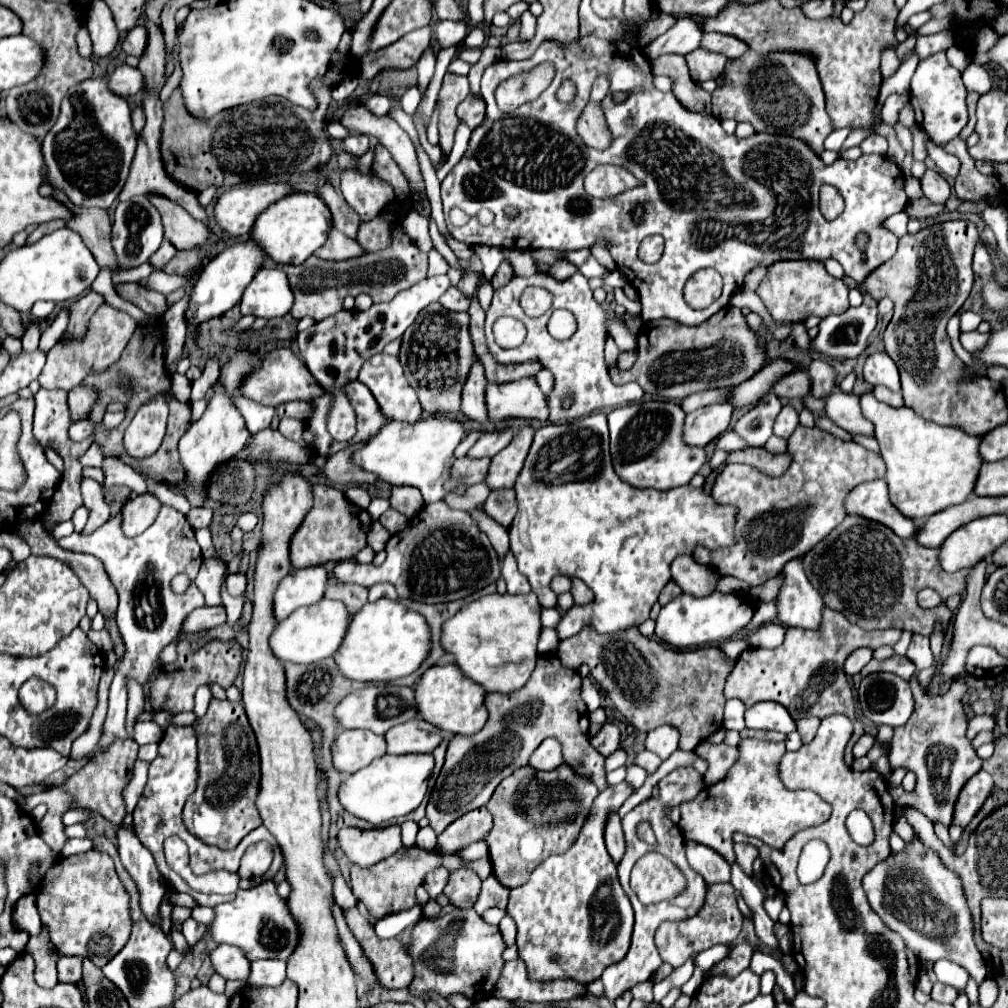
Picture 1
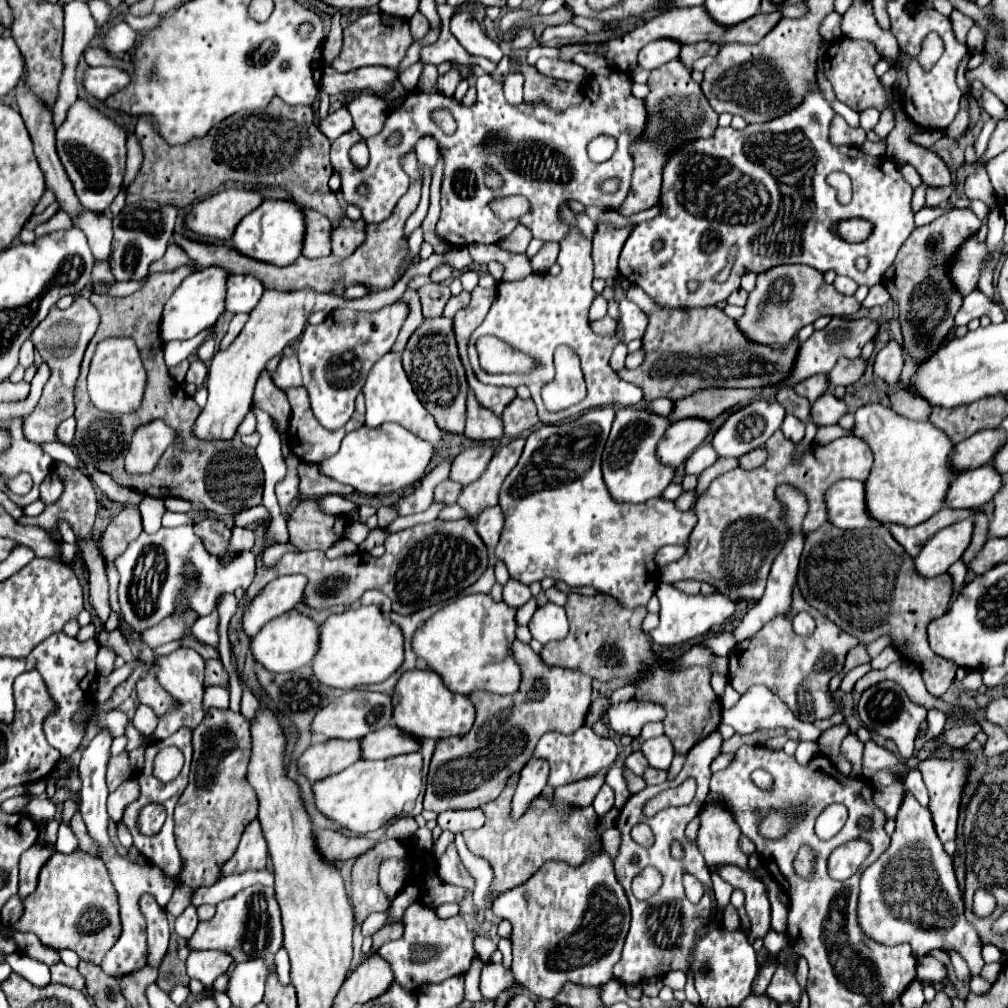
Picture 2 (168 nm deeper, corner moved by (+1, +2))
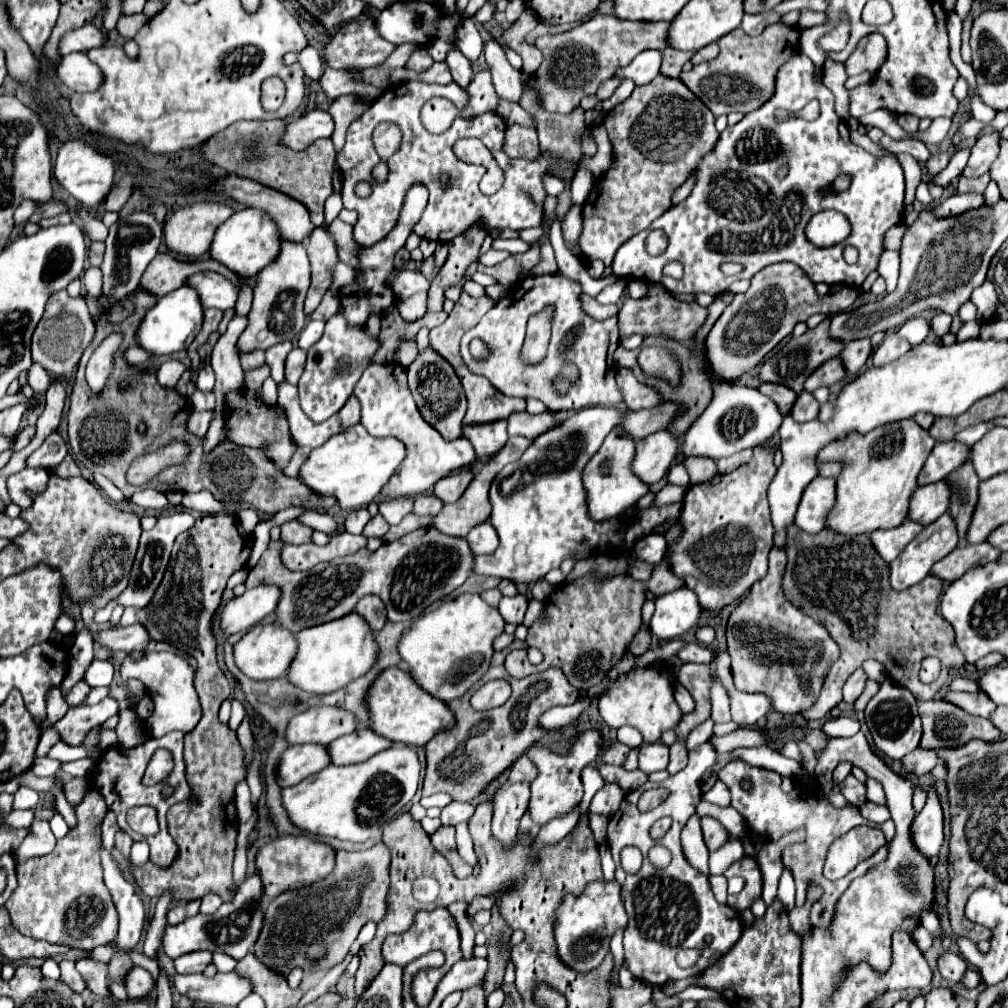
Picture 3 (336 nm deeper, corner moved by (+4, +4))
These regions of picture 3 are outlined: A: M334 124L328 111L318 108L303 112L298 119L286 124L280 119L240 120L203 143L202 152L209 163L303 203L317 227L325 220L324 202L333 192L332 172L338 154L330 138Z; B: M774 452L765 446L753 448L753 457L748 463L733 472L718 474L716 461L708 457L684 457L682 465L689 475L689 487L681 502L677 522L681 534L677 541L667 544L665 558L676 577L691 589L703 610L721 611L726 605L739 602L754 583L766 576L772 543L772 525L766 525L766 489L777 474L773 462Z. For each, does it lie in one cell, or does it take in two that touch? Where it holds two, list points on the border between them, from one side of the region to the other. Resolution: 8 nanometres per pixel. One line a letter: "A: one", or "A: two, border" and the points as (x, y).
A: two, border (285, 124), (278, 141), (281, 145), (294, 150), (303, 151), (318, 138), (329, 138)
B: two, border (717, 474), (708, 481), (689, 485)

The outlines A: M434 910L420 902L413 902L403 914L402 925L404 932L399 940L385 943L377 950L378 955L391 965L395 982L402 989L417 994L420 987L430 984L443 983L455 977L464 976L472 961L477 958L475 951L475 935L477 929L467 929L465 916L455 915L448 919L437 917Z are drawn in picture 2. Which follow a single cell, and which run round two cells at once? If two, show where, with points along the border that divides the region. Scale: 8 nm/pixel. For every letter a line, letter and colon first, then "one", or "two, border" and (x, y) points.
A: one

